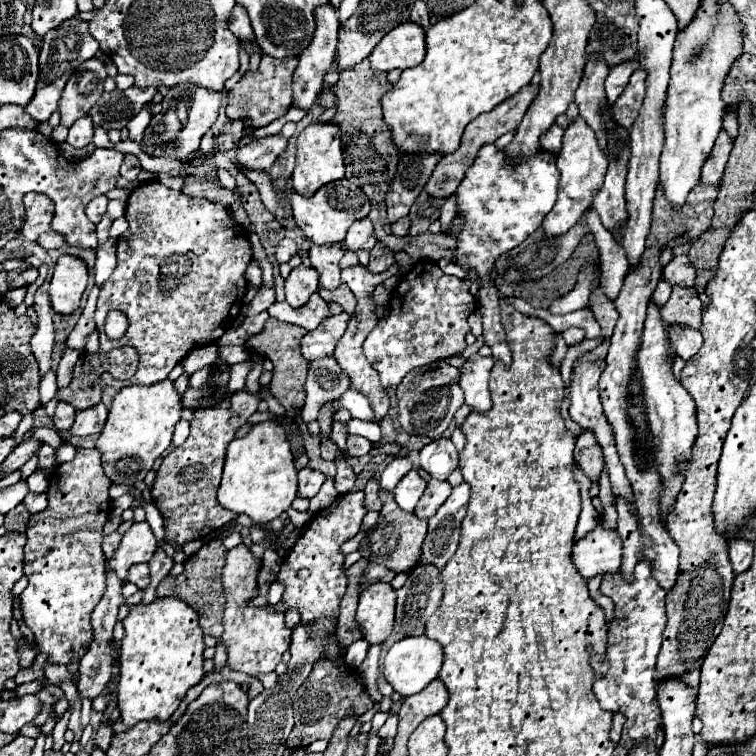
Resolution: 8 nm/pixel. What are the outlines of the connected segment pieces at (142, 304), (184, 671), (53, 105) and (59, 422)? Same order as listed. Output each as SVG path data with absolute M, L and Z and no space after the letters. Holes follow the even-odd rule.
M158 180L146 182L130 192L126 204L128 230L118 238L118 266L112 276L102 284L96 308L96 330L100 334L100 352L132 344L140 354L138 370L129 380L116 380L110 373L102 374L102 382L114 388L132 384L154 384L164 380L170 370L194 348L206 342L218 342L220 336L232 326L240 314L242 298L248 290L246 268L252 262L252 246L248 232L234 220L230 208L214 204L206 198L186 196L182 190L170 190ZM110 310L120 310L128 318L128 330L122 338L112 340L104 332L104 322Z
M156 598L152 604L136 604L130 606L130 616L122 622L124 624L124 638L122 638L122 674L118 682L118 708L122 714L124 726L134 726L142 720L168 720L180 702L184 700L186 692L196 686L204 676L204 634L198 624L198 614L188 608L182 600L176 598Z
M70 18L64 24L60 24L58 28L54 28L52 32L48 32L46 38L42 40L42 48L40 48L40 76L38 76L38 84L36 84L36 94L34 94L32 102L26 106L26 112L36 122L48 120L50 114L58 108L60 94L62 94L68 78L76 70L76 66L86 62L88 58L94 58L96 52L98 52L98 42L92 40L92 36L88 36L88 22Z
M60 402L58 408L56 408L56 414L54 414L54 426L58 432L64 432L64 430L70 430L72 424L74 424L74 416L76 416L76 408L68 402Z

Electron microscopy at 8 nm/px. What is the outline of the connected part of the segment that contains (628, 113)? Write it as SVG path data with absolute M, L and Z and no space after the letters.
M644 68L636 70L626 86L626 90L620 94L620 98L612 104L612 118L616 120L616 124L630 128L638 116L640 104L644 100L644 80L646 80L648 72Z

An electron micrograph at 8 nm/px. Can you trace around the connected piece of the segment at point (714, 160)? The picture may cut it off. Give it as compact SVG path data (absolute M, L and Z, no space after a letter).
M722 130L716 138L716 144L708 156L708 160L704 162L702 168L702 182L706 184L718 184L722 180L724 174L724 166L728 162L728 154L734 146L734 140L730 138L730 134L726 130Z

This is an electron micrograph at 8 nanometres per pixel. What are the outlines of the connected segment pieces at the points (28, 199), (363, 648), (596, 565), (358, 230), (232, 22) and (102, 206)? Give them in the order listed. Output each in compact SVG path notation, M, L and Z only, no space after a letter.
M28 194L24 196L26 220L22 228L22 236L26 240L36 240L42 232L50 230L50 222L54 216L54 202L46 194Z
M356 640L352 646L348 646L348 652L344 656L344 662L350 668L358 668L364 662L364 658L366 658L368 648L370 648L370 644L366 640Z
M598 524L574 544L572 562L584 578L612 574L620 570L622 564L622 540L614 530L606 530Z
M370 220L352 224L352 228L348 230L348 236L344 240L344 246L352 252L356 252L356 250L370 252L374 248L374 244L376 244L376 236L374 236L374 228L372 228Z
M238 4L232 8L230 20L228 20L228 28L230 28L230 32L232 32L238 40L242 40L242 42L254 40L254 32L252 32L252 26L250 26L248 12L246 12L242 6L238 6Z
M96 196L88 206L86 206L86 216L92 224L98 224L100 218L106 214L106 204L108 204L108 198L106 196Z

